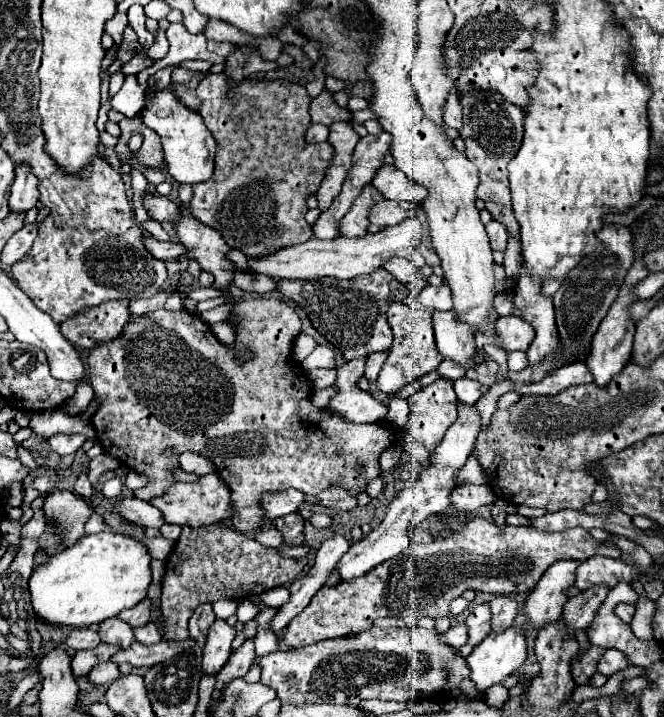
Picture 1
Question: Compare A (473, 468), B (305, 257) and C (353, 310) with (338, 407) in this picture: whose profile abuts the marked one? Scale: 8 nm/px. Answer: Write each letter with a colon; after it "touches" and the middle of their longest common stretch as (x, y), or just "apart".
A: apart
B: apart
C: touches (356, 358)

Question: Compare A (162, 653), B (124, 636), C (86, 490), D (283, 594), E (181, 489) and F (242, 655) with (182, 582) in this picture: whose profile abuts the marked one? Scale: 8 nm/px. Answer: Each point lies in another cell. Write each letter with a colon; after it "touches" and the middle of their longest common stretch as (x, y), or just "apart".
A: touches (176, 640)
B: apart
C: apart
D: touches (272, 588)
E: touches (206, 524)
F: apart

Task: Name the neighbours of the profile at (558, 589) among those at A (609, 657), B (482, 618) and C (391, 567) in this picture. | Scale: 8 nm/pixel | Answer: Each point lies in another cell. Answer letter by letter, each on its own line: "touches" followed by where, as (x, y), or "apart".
A: apart
B: apart
C: touches (551, 565)

